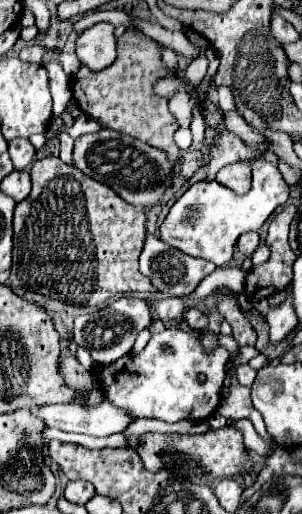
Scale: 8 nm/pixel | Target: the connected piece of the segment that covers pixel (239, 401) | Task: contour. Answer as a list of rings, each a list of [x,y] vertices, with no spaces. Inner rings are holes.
[[[233,378],[233,388],[229,392],[229,408],[227,410],[219,410],[221,416],[225,418],[249,418],[257,430],[257,434],[271,446],[271,452],[277,450],[279,446],[275,444],[273,436],[269,436],[269,432],[265,430],[265,424],[263,424],[263,416],[253,408],[251,404],[251,396],[249,396],[249,388],[241,386],[237,382],[237,378]]]

